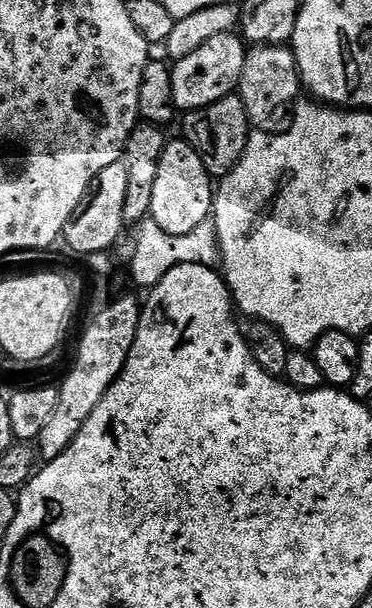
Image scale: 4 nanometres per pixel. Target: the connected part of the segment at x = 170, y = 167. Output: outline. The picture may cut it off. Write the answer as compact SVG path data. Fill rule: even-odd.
M168 140L161 167L157 167L157 184L153 187L153 207L150 218L170 235L189 235L213 213L213 178L190 140Z

